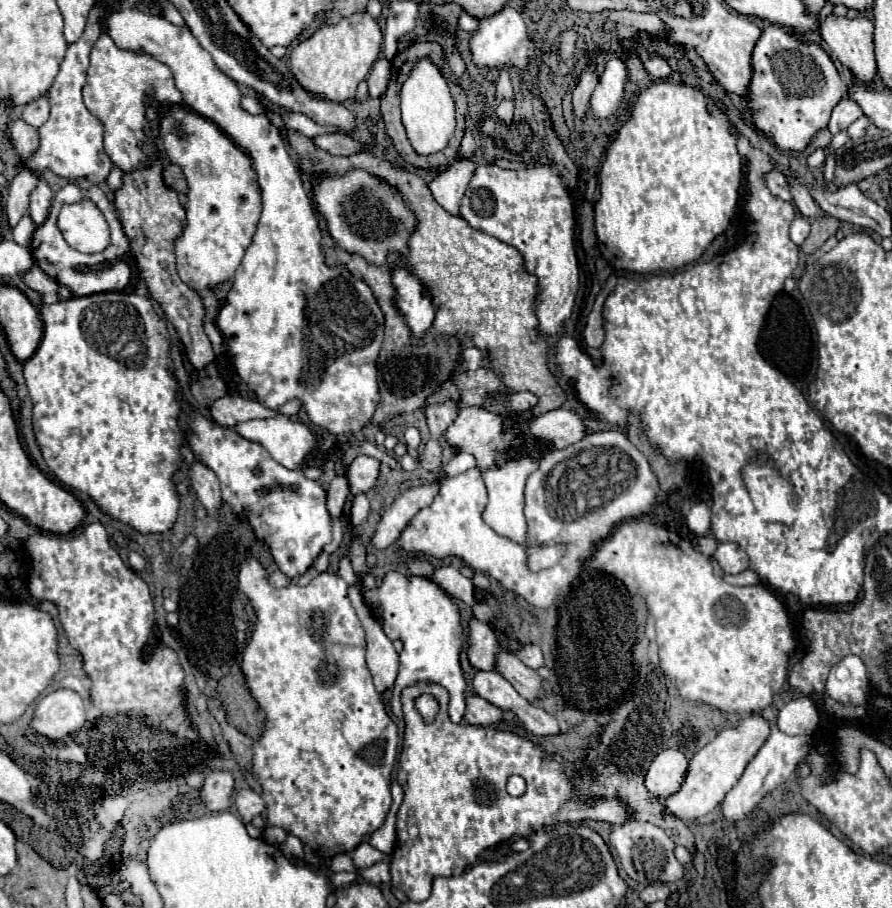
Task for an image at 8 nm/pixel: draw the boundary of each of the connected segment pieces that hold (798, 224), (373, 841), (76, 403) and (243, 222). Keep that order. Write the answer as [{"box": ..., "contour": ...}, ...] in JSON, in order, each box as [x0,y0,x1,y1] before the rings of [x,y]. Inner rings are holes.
[{"box":[789,214,809,246],"contour":[[[797,214],[797,216],[795,216],[795,220],[791,222],[789,236],[791,236],[791,240],[793,240],[797,246],[801,246],[801,242],[809,236],[809,220],[807,220],[807,218],[803,218],[801,214]]]},{"box":[369,782,403,854],"contour":[[[393,782],[393,804],[387,812],[387,818],[383,822],[383,826],[379,830],[375,830],[371,836],[369,836],[369,844],[383,852],[383,854],[391,854],[393,852],[393,846],[395,846],[395,814],[401,806],[401,800],[403,800],[403,794],[401,794],[401,786],[397,782]]]},{"box":[25,292,187,534],"contour":[[[101,292],[91,296],[73,296],[69,300],[57,300],[55,304],[43,304],[41,306],[41,320],[45,324],[43,340],[35,354],[25,362],[25,382],[27,390],[33,402],[33,430],[37,444],[41,448],[41,454],[51,468],[51,472],[67,486],[73,486],[85,494],[89,494],[97,506],[113,516],[115,520],[123,522],[125,526],[141,532],[141,534],[157,534],[167,532],[179,512],[179,494],[175,488],[175,482],[171,480],[175,472],[181,468],[183,458],[179,448],[187,444],[185,430],[179,424],[181,416],[181,404],[179,404],[179,384],[173,374],[173,360],[169,349],[168,332],[166,323],[153,310],[151,300],[147,296],[139,296],[135,292]]]},{"box":[159,108,261,290],"contour":[[[171,108],[161,124],[159,140],[167,154],[167,160],[179,164],[185,172],[189,194],[183,196],[183,206],[187,212],[187,222],[181,236],[175,242],[175,258],[179,276],[195,290],[207,290],[219,286],[233,278],[237,266],[241,264],[247,246],[253,240],[259,214],[261,214],[261,194],[257,186],[257,176],[249,156],[211,120],[197,116],[191,110]]]}]

